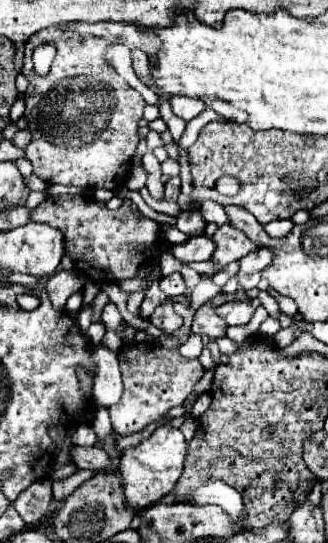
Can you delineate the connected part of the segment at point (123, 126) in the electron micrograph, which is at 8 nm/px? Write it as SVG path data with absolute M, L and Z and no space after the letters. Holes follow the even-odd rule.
M63 28L39 30L39 34L33 34L25 44L23 76L29 80L29 88L25 90L25 118L29 124L27 128L33 134L33 140L25 148L25 154L33 164L33 174L37 174L47 184L65 184L83 190L119 190L125 184L123 178L131 170L131 158L139 144L137 128L139 120L143 118L145 100L127 82L123 82L113 66L105 62L105 52L109 46L111 42L105 42L101 38L83 38L81 34ZM41 44L53 44L57 48L57 56L47 76L39 76L31 64L33 50Z

